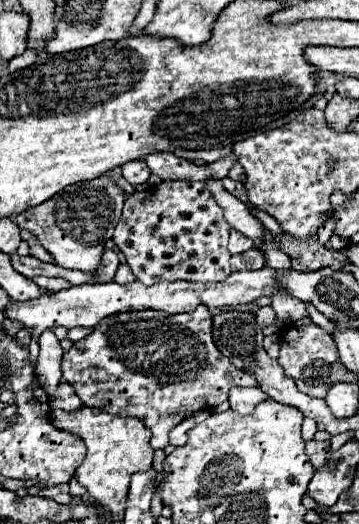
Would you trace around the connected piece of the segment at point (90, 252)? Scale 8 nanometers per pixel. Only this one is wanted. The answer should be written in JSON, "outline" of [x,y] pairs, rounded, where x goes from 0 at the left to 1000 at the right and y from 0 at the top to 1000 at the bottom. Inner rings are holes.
{"outline":[[[287,332],[253,347],[187,355],[142,382],[58,405],[47,412],[47,427],[53,435],[86,439],[164,508],[270,527],[270,511],[292,481],[292,462],[315,454],[320,427],[337,412],[343,374],[343,359],[326,355],[309,332]]]}

